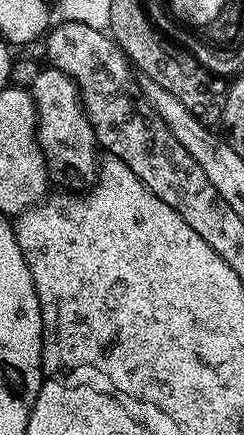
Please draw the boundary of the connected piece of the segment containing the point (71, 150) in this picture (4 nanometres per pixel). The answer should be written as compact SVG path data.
M53 68L39 69L28 87L38 117L38 143L51 171L67 170L70 174L95 173L100 162L100 147L92 124L82 107L78 85L64 72Z

